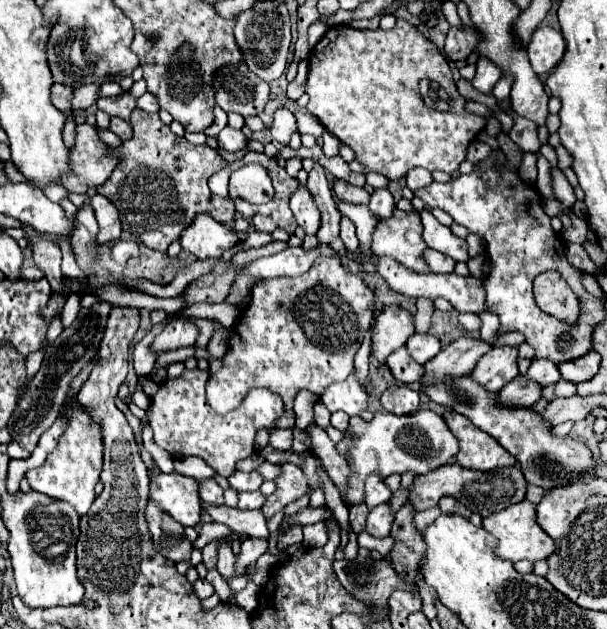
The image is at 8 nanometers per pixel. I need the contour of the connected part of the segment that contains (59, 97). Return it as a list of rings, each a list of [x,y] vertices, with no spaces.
[[[54,83],[52,85],[52,103],[60,111],[72,113],[70,111],[70,99],[72,99],[72,87],[66,87],[66,85],[60,85],[60,83]]]

